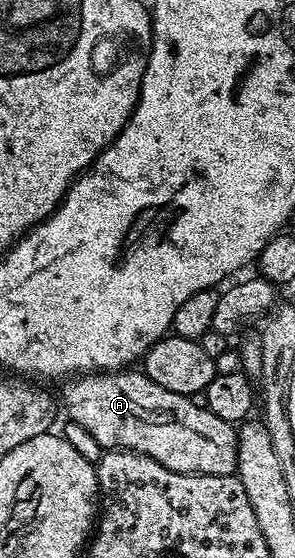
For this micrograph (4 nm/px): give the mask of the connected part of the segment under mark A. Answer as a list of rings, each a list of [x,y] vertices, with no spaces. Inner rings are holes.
[[[112,371],[109,373],[84,373],[76,376],[74,379],[68,380],[67,385],[63,389],[63,405],[67,408],[66,416],[70,420],[76,421],[85,427],[95,438],[97,443],[102,446],[104,450],[110,451],[113,449],[128,449],[134,453],[141,455],[149,455],[149,459],[157,459],[157,463],[161,463],[165,467],[169,467],[169,471],[177,471],[178,473],[200,473],[201,475],[221,475],[222,477],[229,477],[235,473],[237,467],[237,439],[239,434],[236,426],[232,422],[225,419],[217,419],[217,415],[213,415],[202,404],[199,405],[198,400],[191,397],[182,397],[179,393],[173,391],[165,391],[165,387],[161,387],[157,383],[153,383],[153,379],[149,379],[147,374],[142,371]]]

